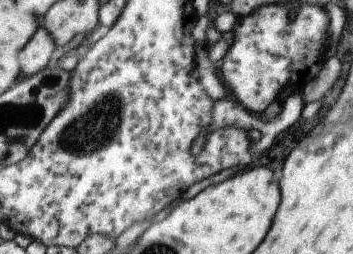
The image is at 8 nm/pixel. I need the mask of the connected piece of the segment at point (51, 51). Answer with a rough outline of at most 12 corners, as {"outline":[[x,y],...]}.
{"outline":[[47,26],[19,53],[22,77],[44,70],[58,43]]}

